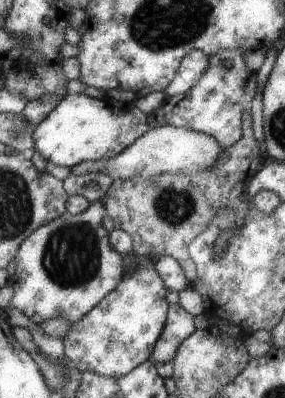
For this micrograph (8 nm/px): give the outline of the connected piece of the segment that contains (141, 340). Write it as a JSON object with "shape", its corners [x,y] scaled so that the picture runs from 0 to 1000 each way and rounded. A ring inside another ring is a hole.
{"shape":[[[453,633],[435,638],[449,643],[435,678],[449,676],[449,688],[435,688],[435,709],[421,719],[407,716],[407,729],[393,739],[379,736],[379,749],[309,789],[309,799],[281,799],[277,807],[249,812],[246,834],[218,852],[228,899],[256,915],[288,940],[302,932],[344,937],[375,947],[432,947],[460,937],[484,917],[519,907],[544,867],[572,839],[575,817],[586,809],[589,759],[582,759],[582,711],[561,698],[558,681],[544,676],[544,653],[519,641],[477,638],[477,666],[460,666],[467,653]]]}

